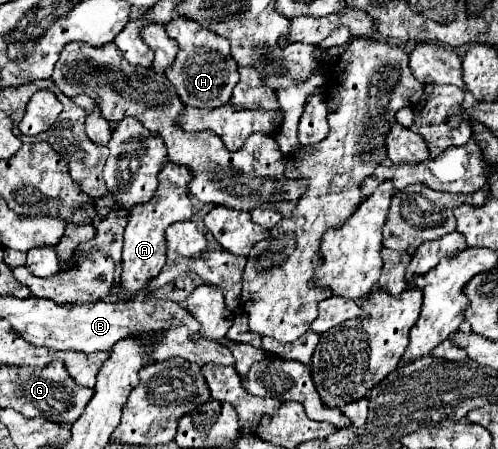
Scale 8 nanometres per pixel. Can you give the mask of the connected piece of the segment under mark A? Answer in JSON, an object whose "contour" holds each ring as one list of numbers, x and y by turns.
{"contour":[[165,162,157,178,159,178,159,186,153,198,145,204,133,206,133,210,129,212,129,222,123,236,121,284,129,292,137,292,153,276,161,272,165,264,165,252,167,252,165,228,177,220,191,220,193,216,193,204,189,198,189,178,193,178,193,172,185,170,185,166,175,166,173,162]]}

